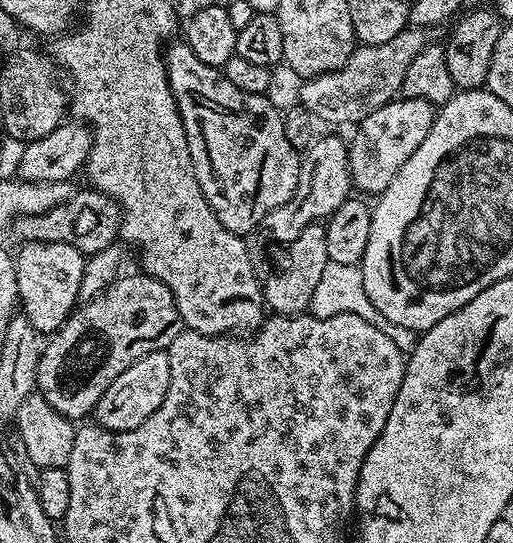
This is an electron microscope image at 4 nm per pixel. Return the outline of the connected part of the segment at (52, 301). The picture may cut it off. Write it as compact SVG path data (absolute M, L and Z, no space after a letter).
M26 241L16 250L17 299L20 312L39 335L52 335L78 308L86 254L67 243Z

